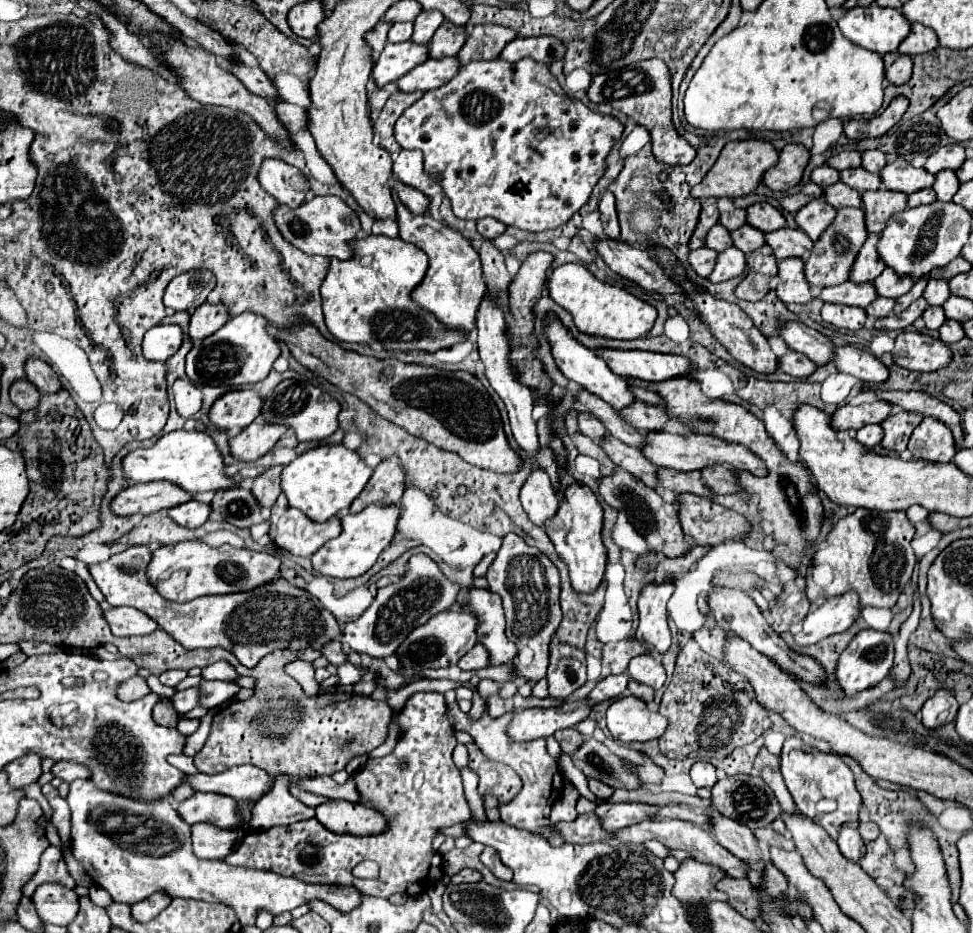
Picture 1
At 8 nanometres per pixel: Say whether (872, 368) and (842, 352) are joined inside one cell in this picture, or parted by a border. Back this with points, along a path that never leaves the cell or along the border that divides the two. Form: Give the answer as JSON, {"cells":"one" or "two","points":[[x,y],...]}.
{"cells":"one","points":[[859,363]]}

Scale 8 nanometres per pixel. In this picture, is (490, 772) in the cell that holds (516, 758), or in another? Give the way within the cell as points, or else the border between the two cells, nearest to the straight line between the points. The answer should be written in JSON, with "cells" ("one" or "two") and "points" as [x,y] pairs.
{"cells":"two","points":[[474,742],[489,760],[497,762],[497,764],[506,764],[522,778],[523,787],[520,793],[510,802],[507,802],[507,804],[500,804]]}

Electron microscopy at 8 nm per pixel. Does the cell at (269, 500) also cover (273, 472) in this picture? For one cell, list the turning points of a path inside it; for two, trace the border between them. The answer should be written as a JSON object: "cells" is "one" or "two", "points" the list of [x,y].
{"cells":"one","points":[[269,485]]}

